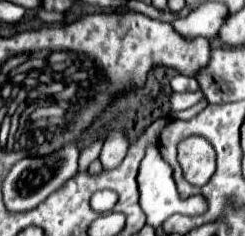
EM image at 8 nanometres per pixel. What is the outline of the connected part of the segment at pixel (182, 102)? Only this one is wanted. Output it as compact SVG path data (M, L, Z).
M201 89L195 91L195 93L173 93L171 95L171 109L173 111L183 111L183 109L189 109L189 107L197 105L203 99L207 99L207 97L203 95Z

